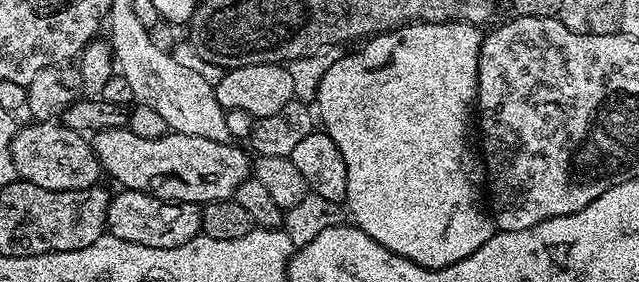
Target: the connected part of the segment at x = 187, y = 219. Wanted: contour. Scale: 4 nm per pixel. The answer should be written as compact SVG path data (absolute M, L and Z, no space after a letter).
M130 188L118 191L110 199L105 226L108 235L123 238L139 246L174 248L191 242L201 232L201 208L196 204L179 204L175 200L160 200L146 192Z

